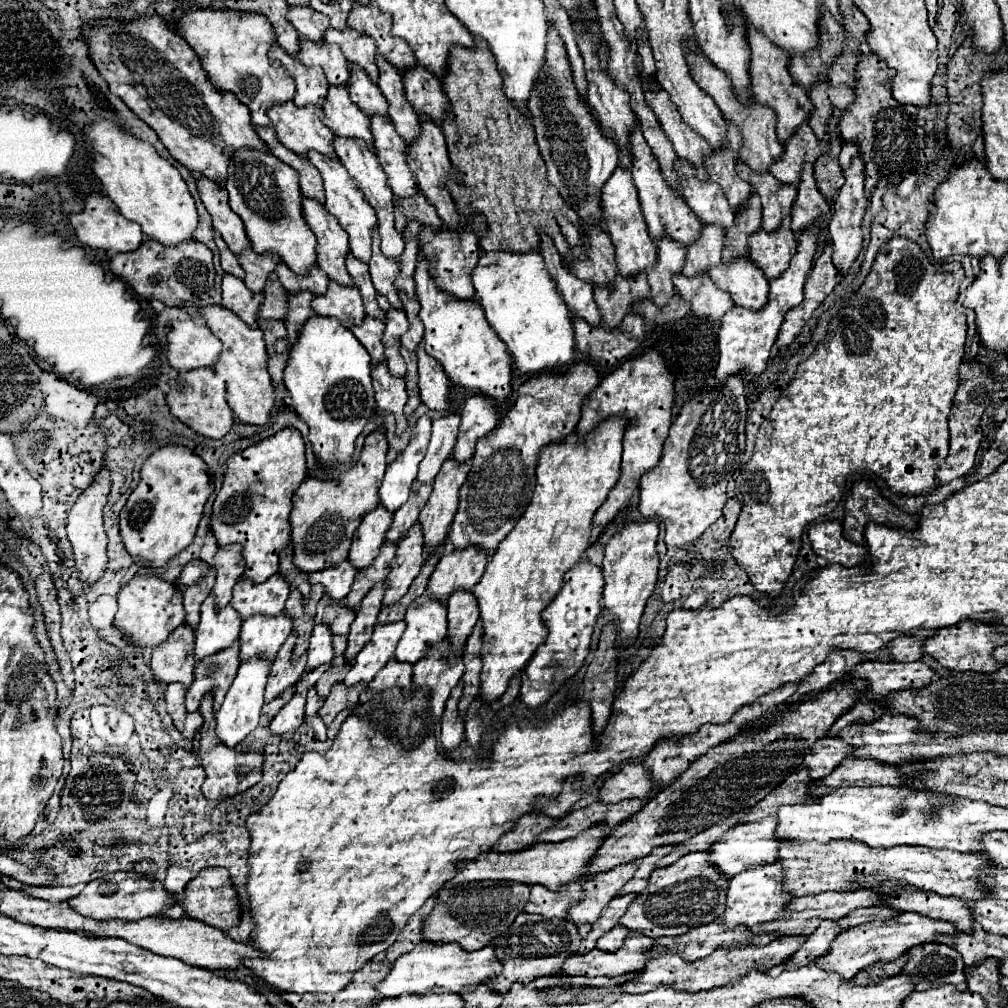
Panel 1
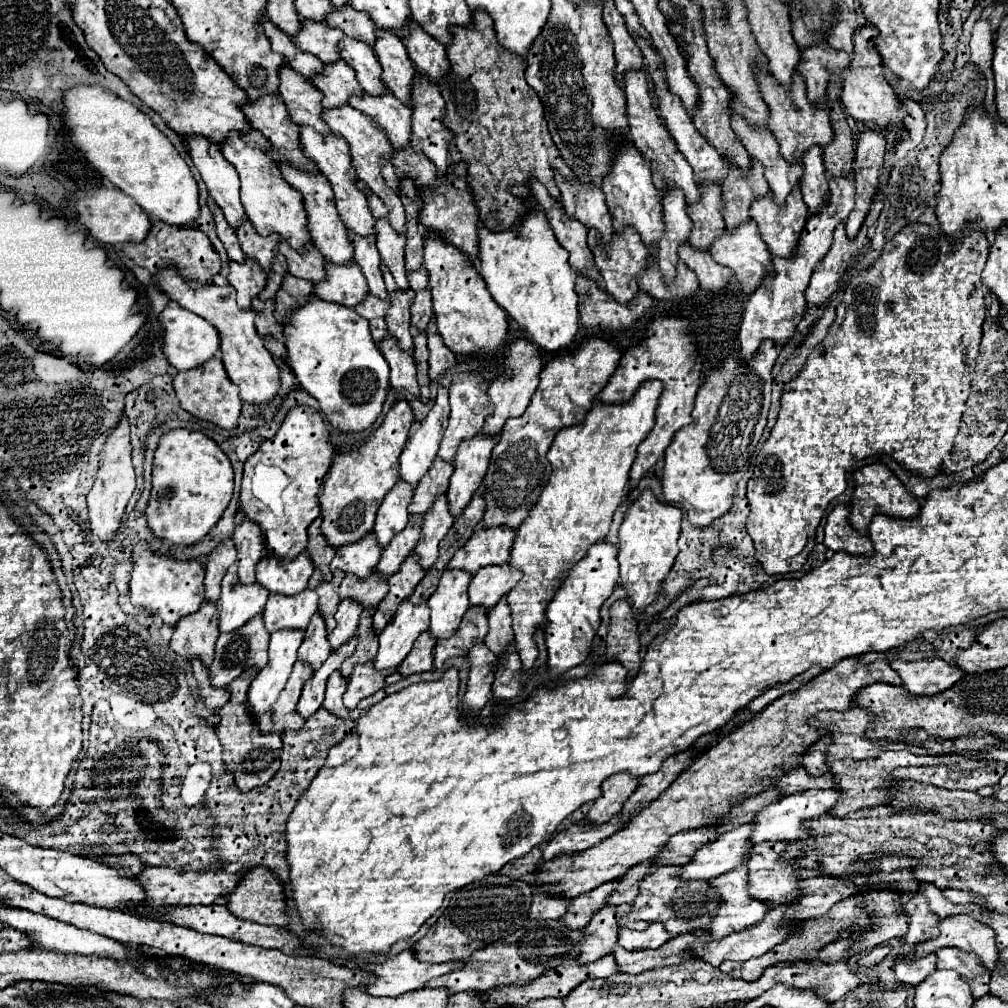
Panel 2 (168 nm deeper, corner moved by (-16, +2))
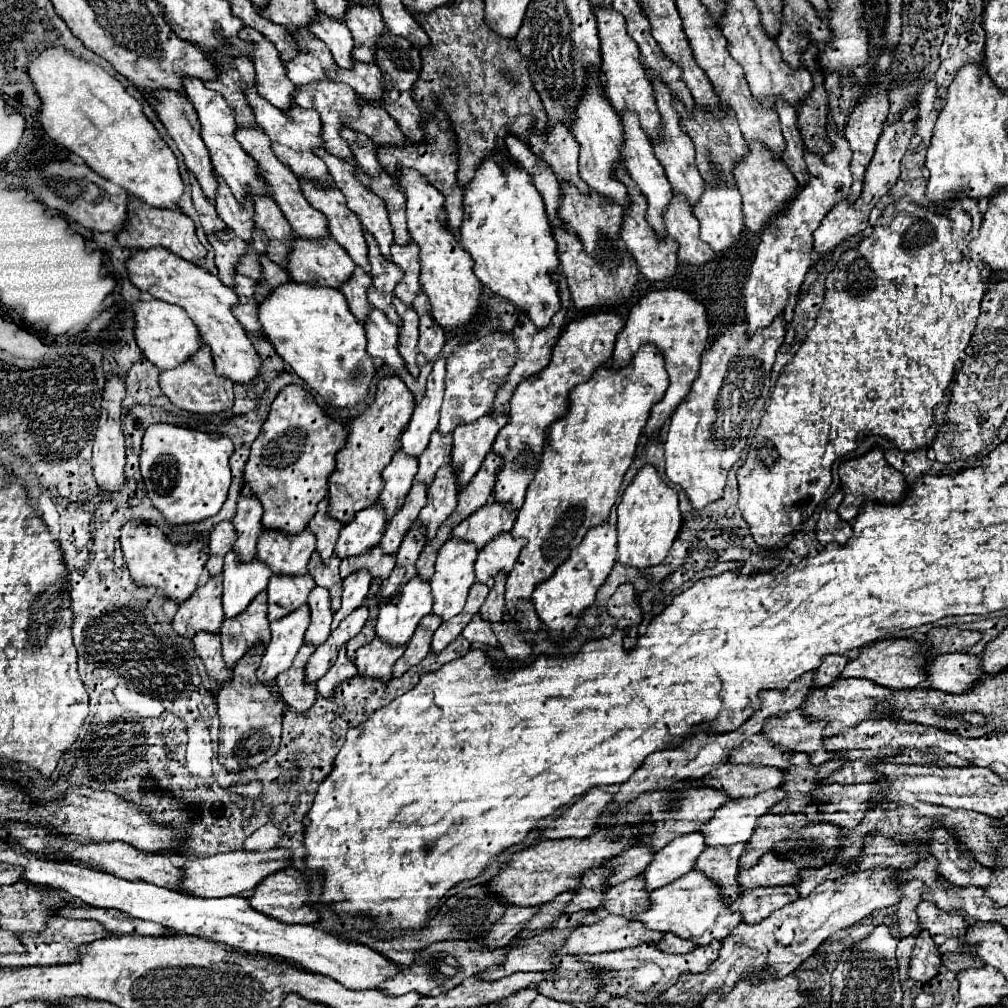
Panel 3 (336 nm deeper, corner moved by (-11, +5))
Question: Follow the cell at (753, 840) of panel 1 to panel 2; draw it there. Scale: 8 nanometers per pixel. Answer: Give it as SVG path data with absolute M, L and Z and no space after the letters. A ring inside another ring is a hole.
M750 824L738 826L726 834L716 836L712 842L700 846L688 864L680 866L678 878L682 880L708 880L716 878L736 866L748 862L748 850L752 848L748 836Z

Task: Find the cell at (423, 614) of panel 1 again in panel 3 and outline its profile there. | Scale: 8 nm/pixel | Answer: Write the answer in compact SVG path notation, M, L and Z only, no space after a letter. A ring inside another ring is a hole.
M449 539L441 547L441 551L437 555L437 563L435 563L435 575L431 577L431 593L433 593L433 613L437 617L441 617L443 621L461 613L467 593L469 593L471 585L475 583L475 573L473 573L475 557L477 557L477 549L473 543Z

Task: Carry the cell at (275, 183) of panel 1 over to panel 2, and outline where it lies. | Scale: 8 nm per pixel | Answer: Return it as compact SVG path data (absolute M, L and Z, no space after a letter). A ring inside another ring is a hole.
M254 128L248 134L232 132L220 144L222 156L236 168L236 172L240 176L240 182L242 182L240 200L242 200L246 216L254 224L256 232L262 236L268 236L272 232L280 234L292 248L304 250L304 246L310 242L310 234L306 230L302 194L298 194L298 190L290 188L290 184L282 178L272 154L266 152L268 148L270 148L270 142Z

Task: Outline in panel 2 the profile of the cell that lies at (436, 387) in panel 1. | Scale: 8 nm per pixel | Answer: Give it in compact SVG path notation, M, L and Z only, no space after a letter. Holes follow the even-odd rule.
M434 318L428 322L426 334L428 334L428 350L430 350L430 360L428 360L430 378L436 380L446 368L452 368L456 364L456 356L454 356L452 350L448 350L448 346L442 340L442 336L438 334Z

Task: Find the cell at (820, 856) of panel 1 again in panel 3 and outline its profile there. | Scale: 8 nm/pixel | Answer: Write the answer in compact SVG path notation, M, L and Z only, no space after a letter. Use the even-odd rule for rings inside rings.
M737 843L731 847L709 847L699 855L697 871L703 871L709 879L715 879L723 887L723 895L727 895L727 901L735 903L741 897L741 885L737 881L739 857L747 849L747 843Z

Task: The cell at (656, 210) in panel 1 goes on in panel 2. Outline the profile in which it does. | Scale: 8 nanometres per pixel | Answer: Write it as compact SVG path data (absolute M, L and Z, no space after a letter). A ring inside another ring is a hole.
M642 66L640 70L632 70L632 74L628 74L628 78L624 80L624 94L626 94L626 114L628 114L628 126L630 126L630 140L642 152L642 156L648 160L648 164L652 168L654 186L658 190L664 190L664 182L672 180L678 188L682 188L682 192L686 192L686 202L694 204L700 198L700 190L692 178L690 164L686 162L686 158L676 148L672 136L668 134L664 124L660 122L656 106L652 104L652 98L648 94L646 66Z

